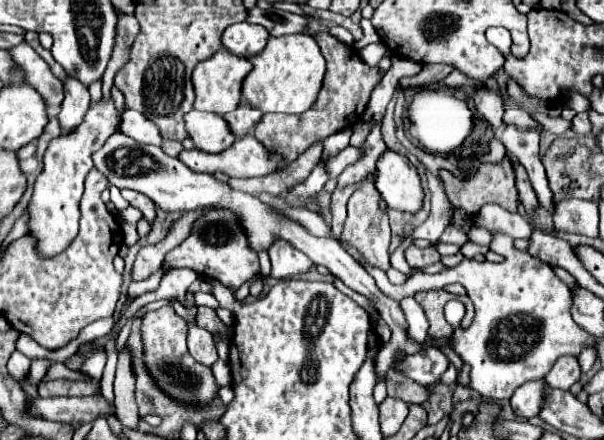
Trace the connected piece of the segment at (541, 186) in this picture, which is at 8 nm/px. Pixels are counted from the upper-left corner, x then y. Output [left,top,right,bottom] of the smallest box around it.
[501,126,555,212]

